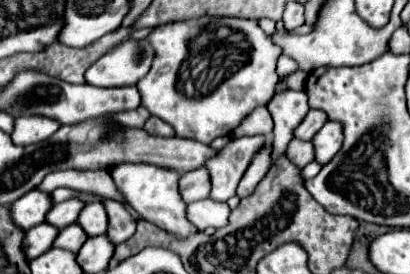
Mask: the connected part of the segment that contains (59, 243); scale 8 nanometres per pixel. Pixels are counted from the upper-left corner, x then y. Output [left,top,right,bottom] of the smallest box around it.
[52,224,86,252]

